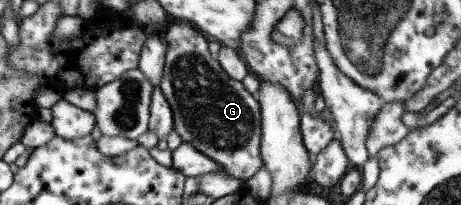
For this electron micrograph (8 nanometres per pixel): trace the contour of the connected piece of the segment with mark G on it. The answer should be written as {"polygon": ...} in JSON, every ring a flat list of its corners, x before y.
{"polygon":[[183,21,174,24,164,33,164,36,167,41,166,60,164,76,158,86,173,110,175,131,179,133,185,144,191,144,217,164,223,165,223,170,229,176,241,179,243,182,249,180,263,165,260,155,262,115,257,98,245,89,242,81,229,77,217,58,211,56,209,52,210,38,193,25]]}

